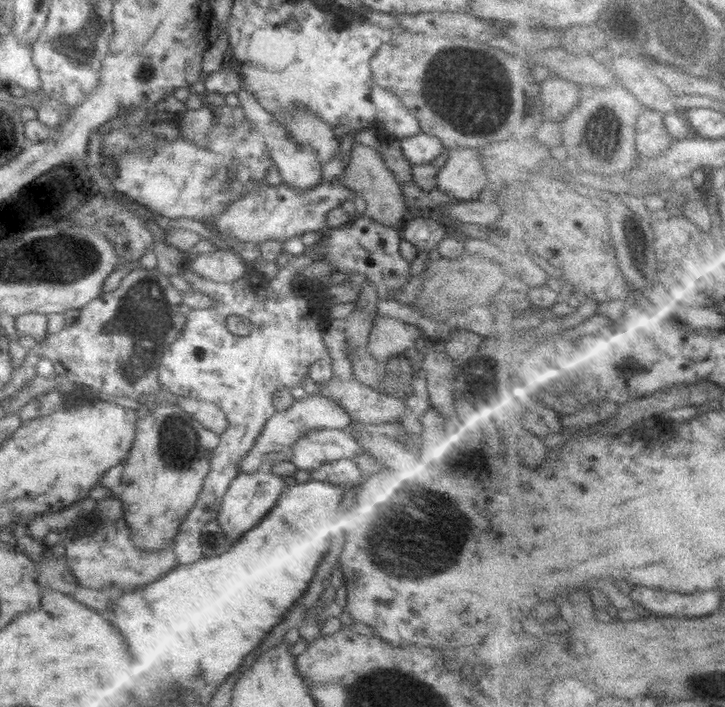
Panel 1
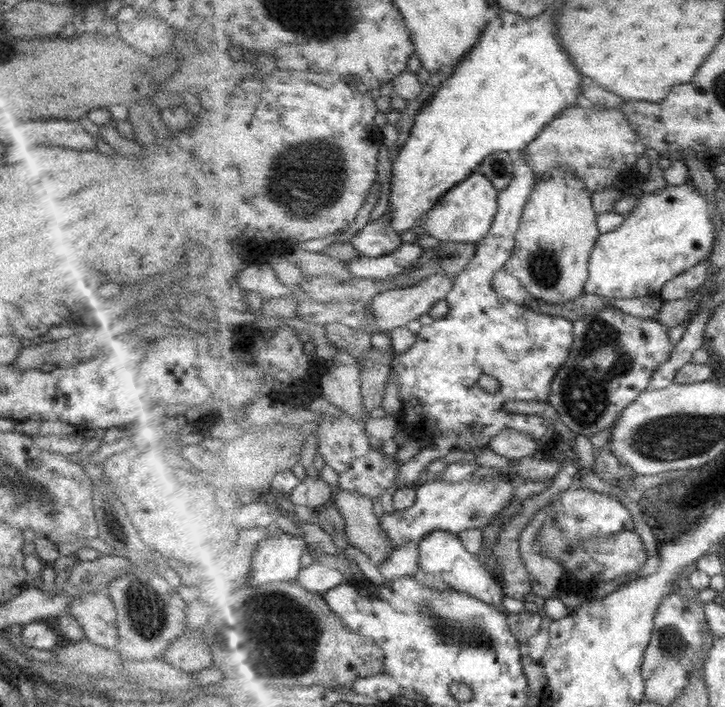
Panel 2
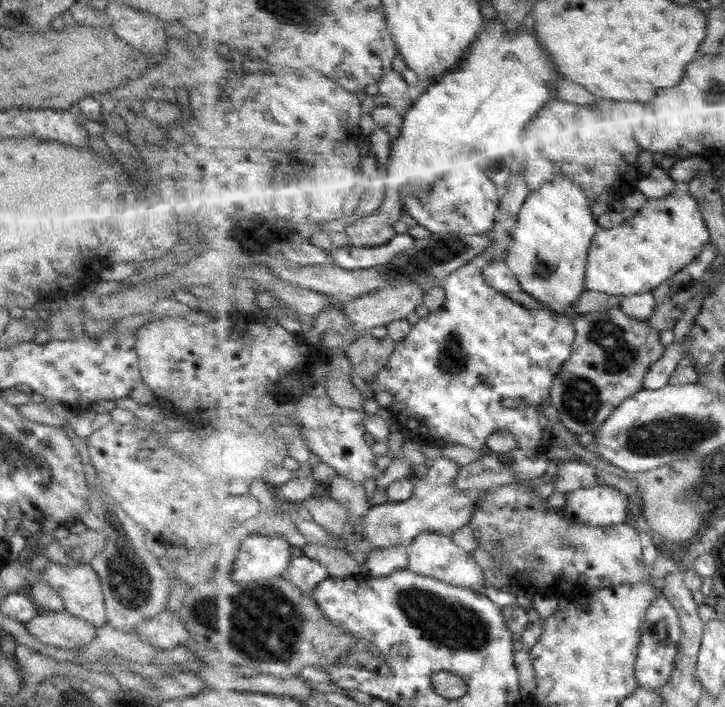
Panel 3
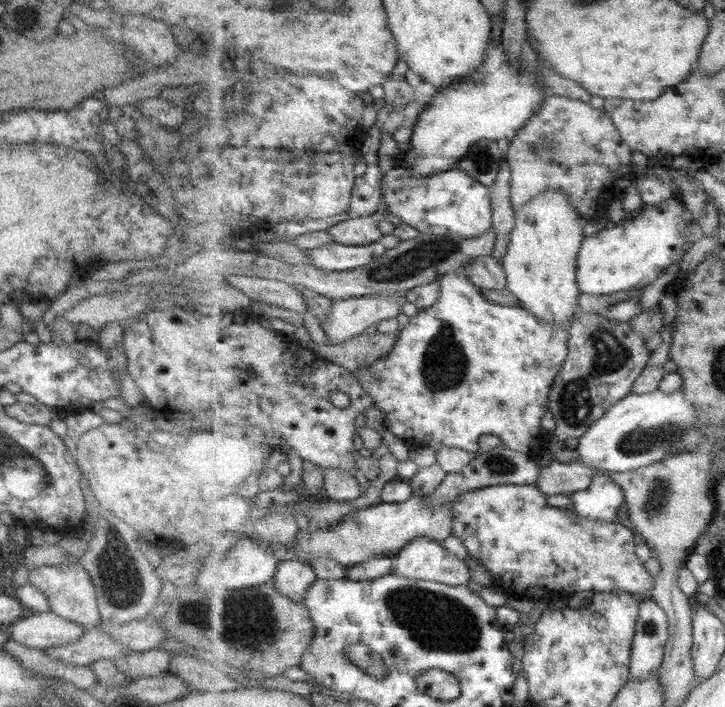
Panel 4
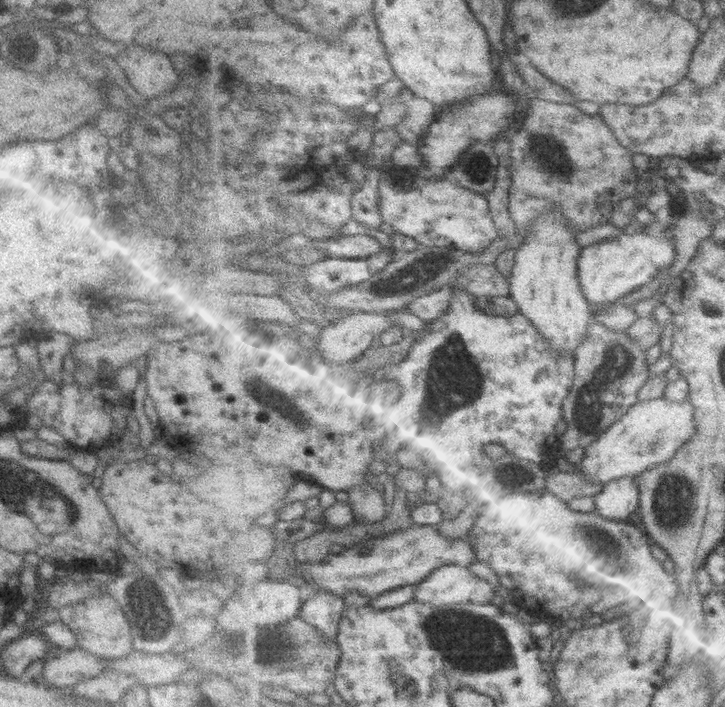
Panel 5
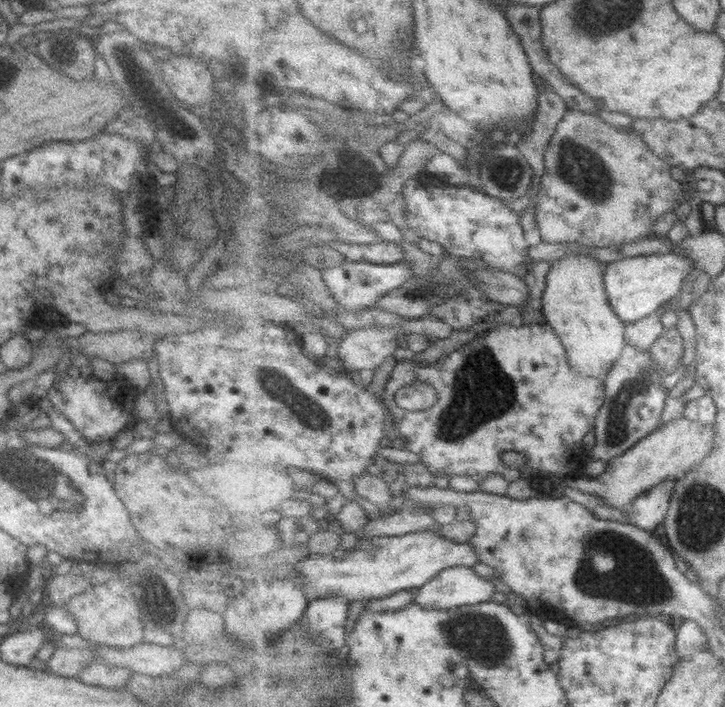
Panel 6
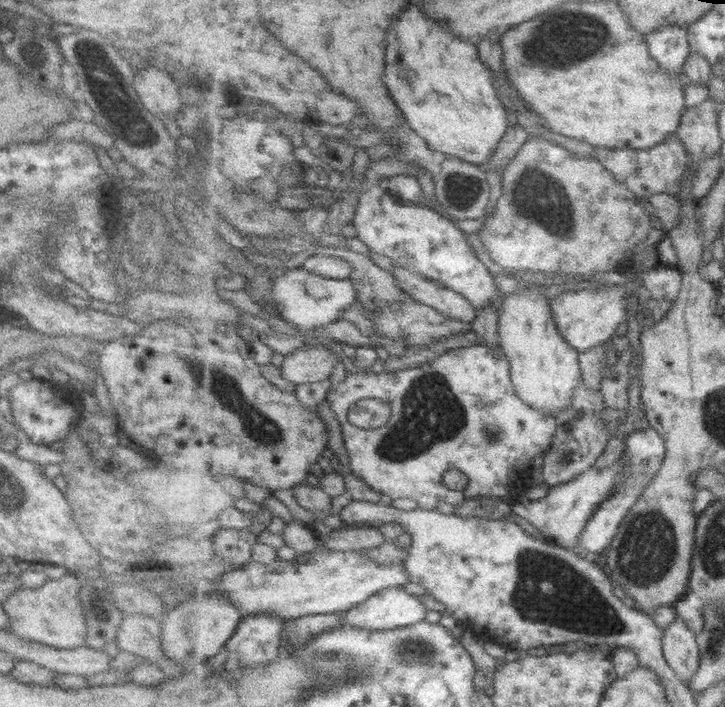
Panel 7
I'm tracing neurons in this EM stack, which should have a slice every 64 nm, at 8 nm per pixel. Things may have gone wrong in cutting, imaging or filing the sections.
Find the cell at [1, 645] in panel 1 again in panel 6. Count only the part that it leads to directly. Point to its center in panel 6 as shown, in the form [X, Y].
[619, 40]

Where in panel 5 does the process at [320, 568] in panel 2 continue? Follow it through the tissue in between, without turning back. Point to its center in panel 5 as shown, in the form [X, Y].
[326, 612]

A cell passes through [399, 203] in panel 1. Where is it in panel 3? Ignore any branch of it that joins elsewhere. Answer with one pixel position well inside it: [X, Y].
[351, 495]

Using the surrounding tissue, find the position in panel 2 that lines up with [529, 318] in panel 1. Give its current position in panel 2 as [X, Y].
[203, 413]

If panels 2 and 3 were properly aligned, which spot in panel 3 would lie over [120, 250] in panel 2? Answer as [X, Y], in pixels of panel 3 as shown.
[120, 236]

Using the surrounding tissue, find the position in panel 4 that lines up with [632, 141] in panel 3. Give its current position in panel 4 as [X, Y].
[625, 143]

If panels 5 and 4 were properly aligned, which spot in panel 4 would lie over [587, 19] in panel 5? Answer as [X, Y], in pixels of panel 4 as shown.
[592, 14]

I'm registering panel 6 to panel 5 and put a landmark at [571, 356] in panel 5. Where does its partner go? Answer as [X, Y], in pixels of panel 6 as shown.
[601, 368]

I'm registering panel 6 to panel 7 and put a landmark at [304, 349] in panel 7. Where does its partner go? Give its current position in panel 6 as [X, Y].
[351, 336]

